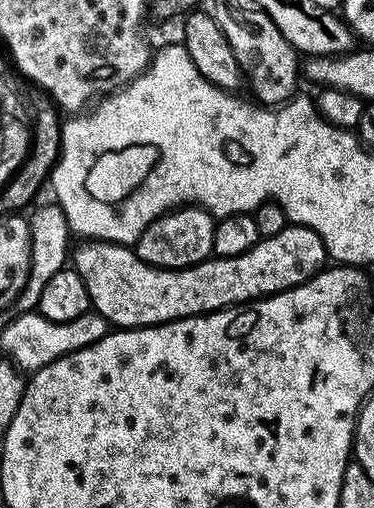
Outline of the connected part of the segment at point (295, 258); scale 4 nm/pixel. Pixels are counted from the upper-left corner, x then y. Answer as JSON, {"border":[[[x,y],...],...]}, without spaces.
{"border":[[[287,225],[278,236],[261,238],[250,252],[242,252],[242,256],[217,258],[215,256],[187,266],[181,270],[163,270],[151,266],[136,255],[135,249],[119,242],[102,242],[84,240],[81,246],[71,251],[71,265],[82,276],[82,284],[86,284],[86,292],[91,309],[102,315],[116,328],[135,328],[138,326],[161,326],[163,322],[177,322],[179,318],[196,318],[200,314],[213,314],[215,310],[226,310],[229,306],[238,306],[245,302],[255,302],[258,298],[268,298],[272,294],[280,294],[295,286],[301,286],[308,278],[313,278],[325,269],[328,253],[324,241],[309,226]]]}

